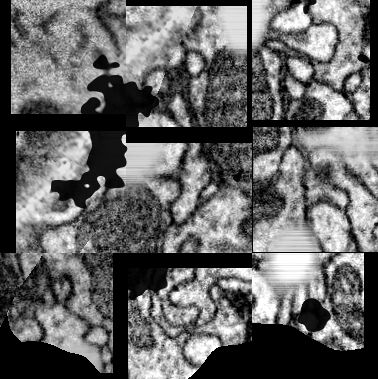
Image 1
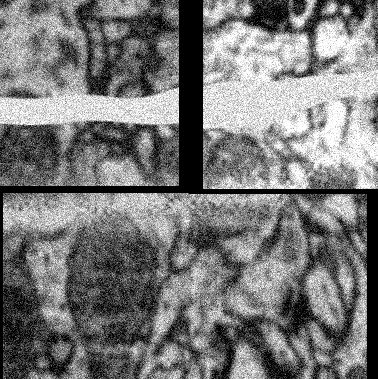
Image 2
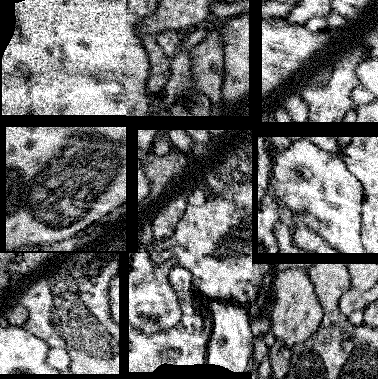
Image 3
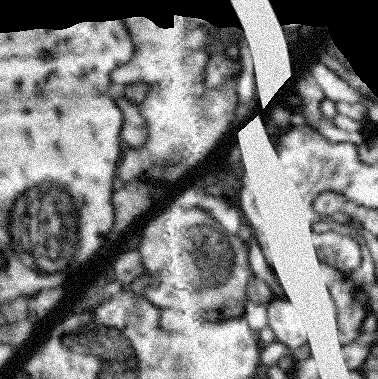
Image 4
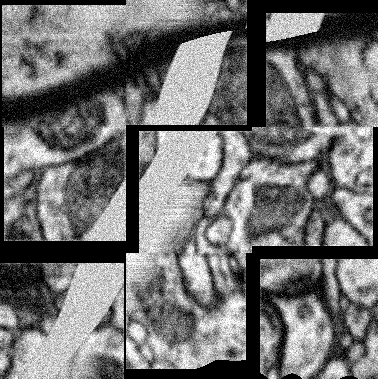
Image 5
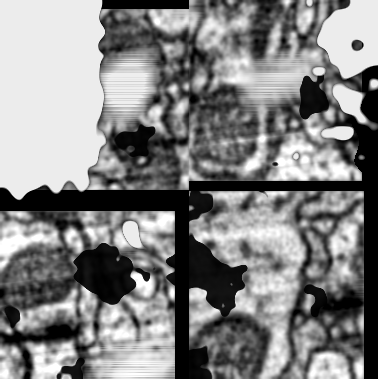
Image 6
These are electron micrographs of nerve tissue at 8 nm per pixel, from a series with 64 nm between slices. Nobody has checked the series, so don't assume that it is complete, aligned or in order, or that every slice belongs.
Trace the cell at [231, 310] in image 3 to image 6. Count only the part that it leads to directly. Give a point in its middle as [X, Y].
[55, 367]

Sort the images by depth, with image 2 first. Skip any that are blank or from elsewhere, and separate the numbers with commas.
2, 1, 3, 5, 6, 4

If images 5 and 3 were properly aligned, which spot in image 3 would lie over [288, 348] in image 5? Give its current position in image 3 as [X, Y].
[215, 348]

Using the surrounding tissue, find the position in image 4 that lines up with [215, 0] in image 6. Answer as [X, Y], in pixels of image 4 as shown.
[217, 44]

